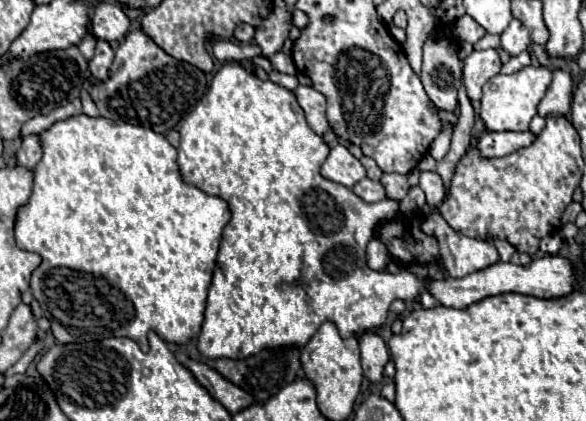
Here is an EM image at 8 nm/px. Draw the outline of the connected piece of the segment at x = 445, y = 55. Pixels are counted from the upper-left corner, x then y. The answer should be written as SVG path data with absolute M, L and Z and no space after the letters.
M432 35L424 43L422 61L422 85L430 101L442 111L454 111L458 107L458 87L460 87L460 59L456 55L456 45L442 41L442 37Z

